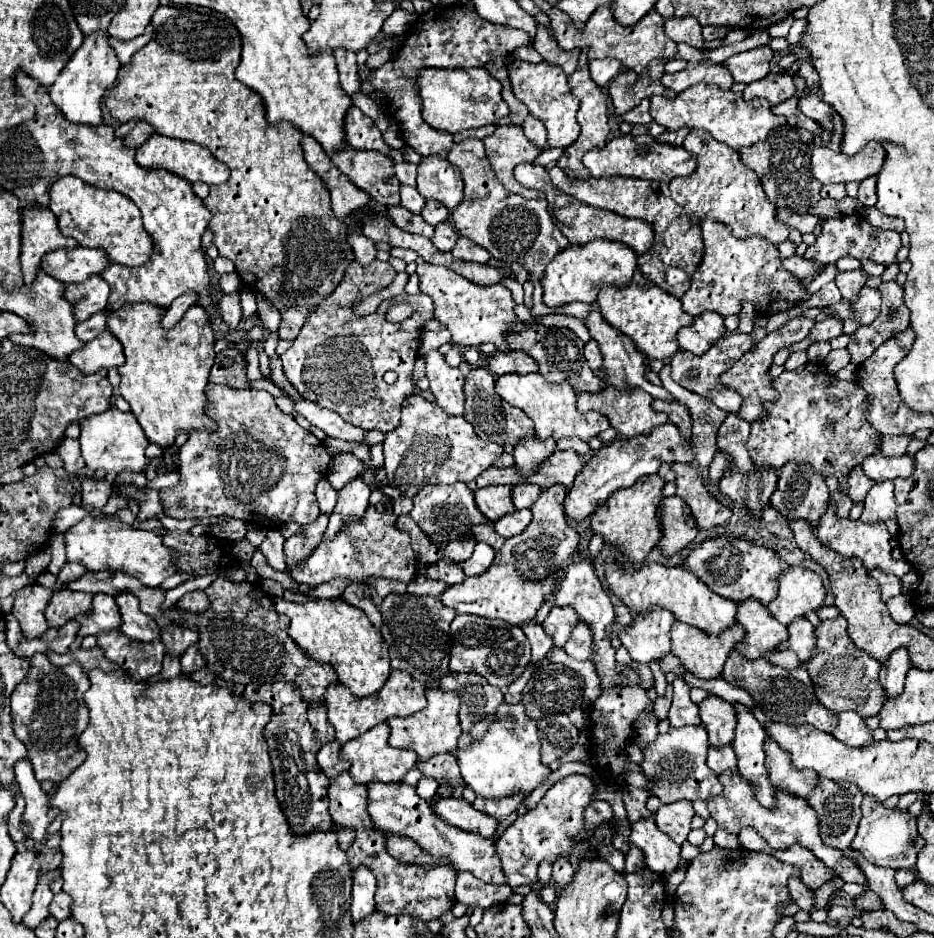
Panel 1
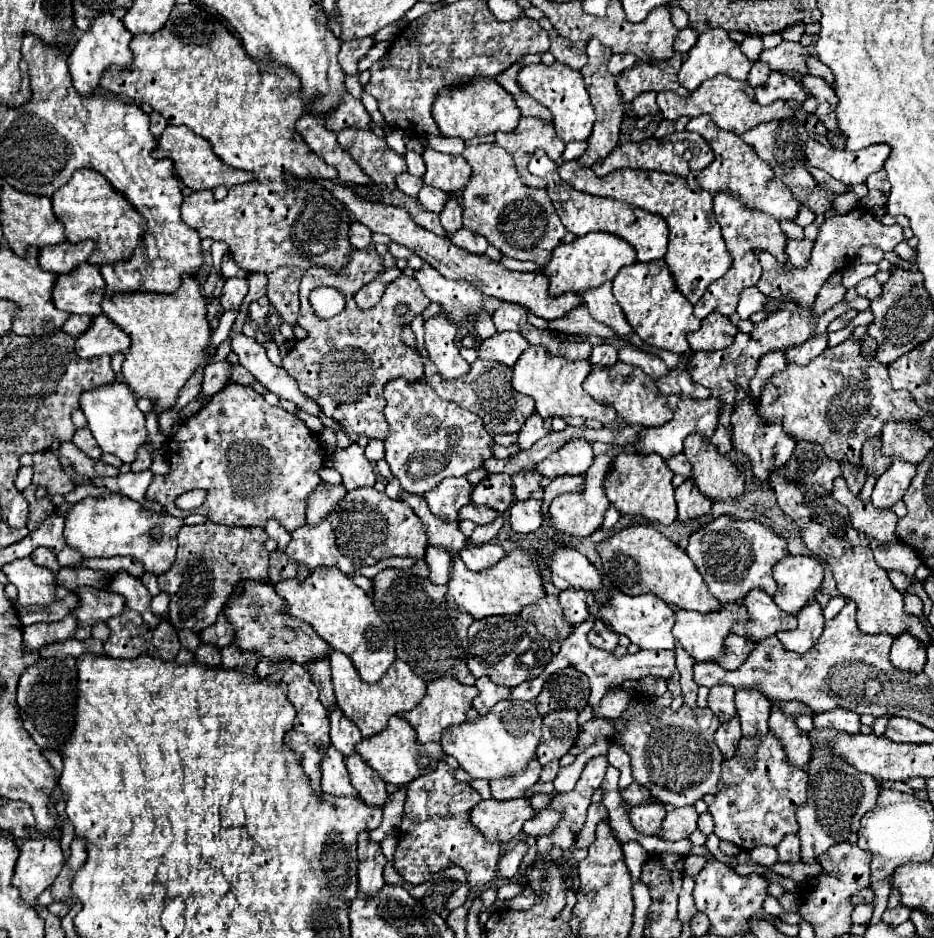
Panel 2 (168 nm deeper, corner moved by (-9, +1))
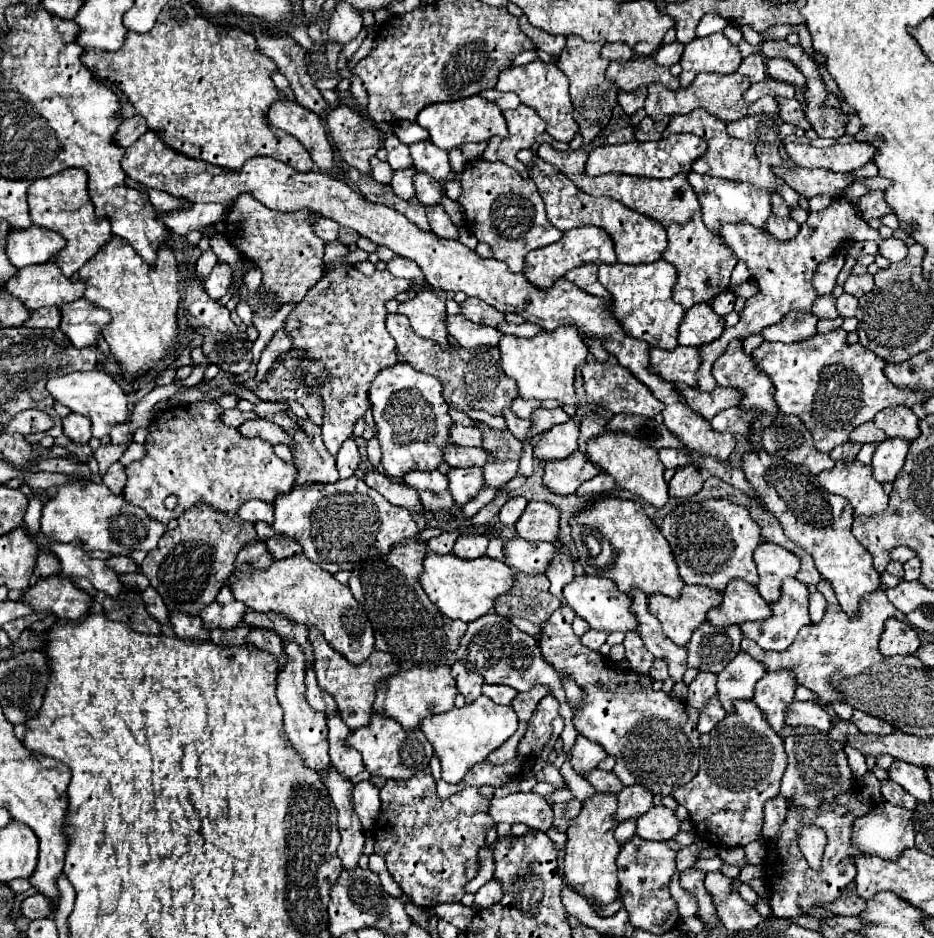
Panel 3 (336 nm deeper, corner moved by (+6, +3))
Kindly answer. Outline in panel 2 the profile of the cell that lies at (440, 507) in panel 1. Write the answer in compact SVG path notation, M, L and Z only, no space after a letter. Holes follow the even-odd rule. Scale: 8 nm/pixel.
M444 478L440 486L428 490L424 494L430 512L444 520L444 522L456 522L460 520L458 512L462 506L470 504L472 500L472 490L474 484L470 484L466 478Z

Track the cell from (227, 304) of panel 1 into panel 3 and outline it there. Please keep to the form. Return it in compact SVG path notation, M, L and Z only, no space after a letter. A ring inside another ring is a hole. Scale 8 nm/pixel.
M219 262L211 270L211 274L205 278L205 288L213 300L219 300L227 292L229 282L231 282L231 268L227 264Z

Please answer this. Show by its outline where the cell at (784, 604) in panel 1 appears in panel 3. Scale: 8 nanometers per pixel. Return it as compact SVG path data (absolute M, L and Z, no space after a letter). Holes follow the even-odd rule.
M761 542L753 554L753 560L759 570L757 588L765 602L775 602L781 596L783 578L799 572L799 558L773 542Z

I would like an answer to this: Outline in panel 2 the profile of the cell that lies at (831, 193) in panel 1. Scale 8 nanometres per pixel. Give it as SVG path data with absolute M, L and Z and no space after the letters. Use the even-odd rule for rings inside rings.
M848 190L846 194L840 194L840 196L832 202L832 208L834 208L834 212L836 212L838 216L842 216L842 214L848 214L852 208L856 208L856 202L858 202L856 194L854 194L852 190Z

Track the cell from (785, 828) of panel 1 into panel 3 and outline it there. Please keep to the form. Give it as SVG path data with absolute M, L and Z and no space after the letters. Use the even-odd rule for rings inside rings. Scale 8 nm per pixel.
M737 700L733 704L733 712L727 714L709 734L701 734L699 740L701 752L697 776L687 786L675 788L671 796L677 804L683 804L689 810L689 818L699 838L705 838L709 844L715 846L747 846L749 842L757 840L757 834L763 828L765 802L779 794L781 776L785 772L783 738L773 732L753 700Z

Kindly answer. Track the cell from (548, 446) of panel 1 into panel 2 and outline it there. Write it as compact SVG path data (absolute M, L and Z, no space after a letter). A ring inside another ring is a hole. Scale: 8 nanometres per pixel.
M532 414L524 428L520 430L520 438L518 438L518 446L520 450L528 450L536 440L548 436L552 432L552 420L544 420L540 418L540 414Z

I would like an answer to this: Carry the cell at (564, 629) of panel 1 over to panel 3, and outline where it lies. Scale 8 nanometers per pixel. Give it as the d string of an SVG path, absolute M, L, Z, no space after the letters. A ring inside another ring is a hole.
M555 542L555 546L557 546L555 558L553 558L553 562L549 564L549 568L545 570L545 574L547 574L547 578L551 580L551 588L549 588L549 590L553 592L553 596L563 598L561 590L563 590L563 586L565 586L569 580L573 580L575 572L573 572L573 560L571 560L569 550L567 550L561 542Z

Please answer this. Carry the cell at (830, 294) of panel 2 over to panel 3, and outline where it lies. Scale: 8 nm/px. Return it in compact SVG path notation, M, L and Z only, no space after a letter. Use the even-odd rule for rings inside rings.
M837 252L835 256L827 258L825 262L821 262L817 266L817 270L813 274L813 286L815 286L817 294L831 294L843 264L845 264L845 256L841 252Z

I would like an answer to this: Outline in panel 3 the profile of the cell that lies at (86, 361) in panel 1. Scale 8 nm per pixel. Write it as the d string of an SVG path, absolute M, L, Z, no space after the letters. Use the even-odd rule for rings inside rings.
M83 298L71 304L65 304L59 310L61 310L59 328L67 334L67 338L73 342L75 348L95 346L97 336L101 334L101 328L111 320L105 308L99 308Z

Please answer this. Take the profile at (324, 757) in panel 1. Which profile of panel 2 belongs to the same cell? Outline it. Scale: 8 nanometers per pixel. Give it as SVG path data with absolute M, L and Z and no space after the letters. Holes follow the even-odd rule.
M334 710L330 712L330 740L332 740L332 746L342 752L344 756L350 756L354 754L354 746L362 740L360 736L360 730L348 720L344 718L344 714L340 714L340 710Z

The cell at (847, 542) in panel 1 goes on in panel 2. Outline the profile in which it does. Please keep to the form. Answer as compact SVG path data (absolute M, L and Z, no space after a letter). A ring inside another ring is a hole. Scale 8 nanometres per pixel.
M836 478L832 498L848 508L850 522L856 530L864 530L864 534L870 540L878 540L882 550L888 550L892 542L898 540L896 536L896 514L892 510L876 510L870 502L862 502L858 496L854 496L844 478Z

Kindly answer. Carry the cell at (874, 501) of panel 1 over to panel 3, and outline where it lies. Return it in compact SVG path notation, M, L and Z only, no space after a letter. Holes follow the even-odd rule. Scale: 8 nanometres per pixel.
M887 438L873 454L873 474L879 482L893 482L905 464L905 456L909 450L909 440Z

